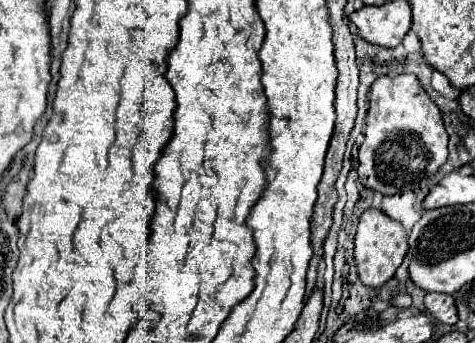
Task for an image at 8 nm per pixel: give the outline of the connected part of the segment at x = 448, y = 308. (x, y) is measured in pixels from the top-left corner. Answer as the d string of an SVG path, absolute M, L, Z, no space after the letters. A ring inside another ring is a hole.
M428 292L424 296L424 306L426 310L440 322L444 324L456 324L458 322L458 312L454 306L454 296L450 294L438 294L438 292Z

